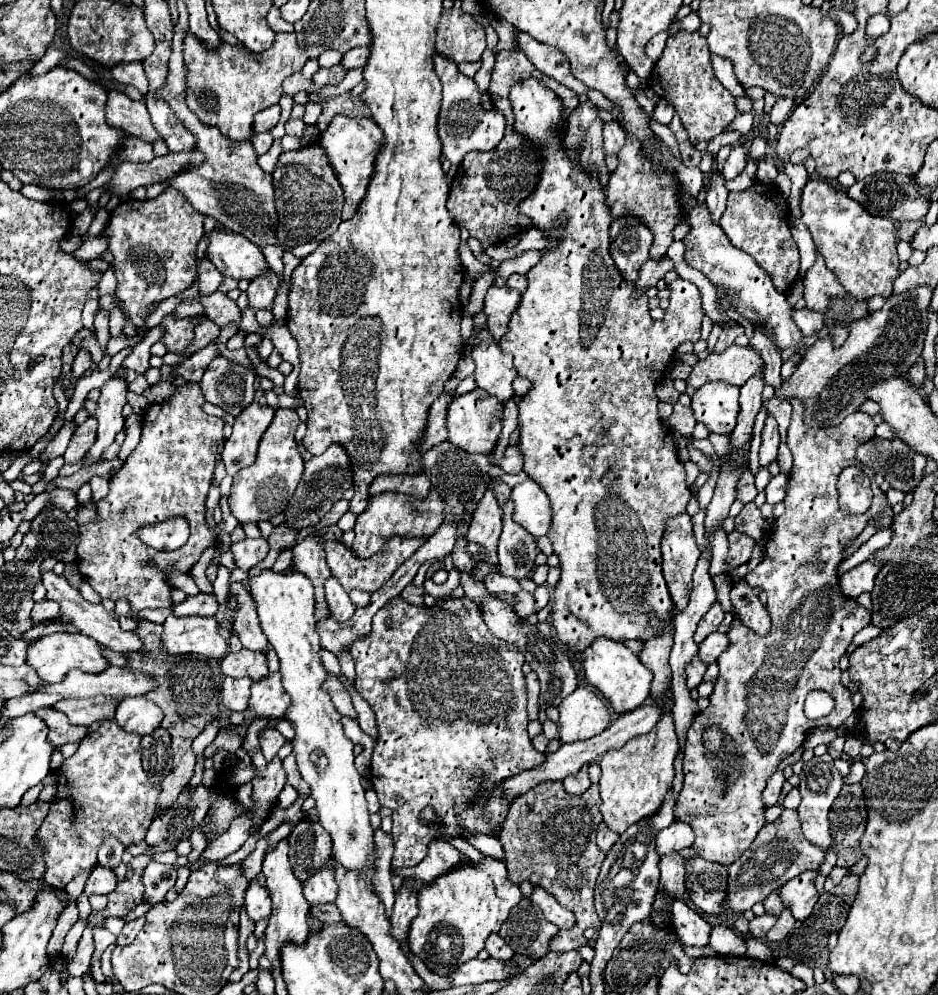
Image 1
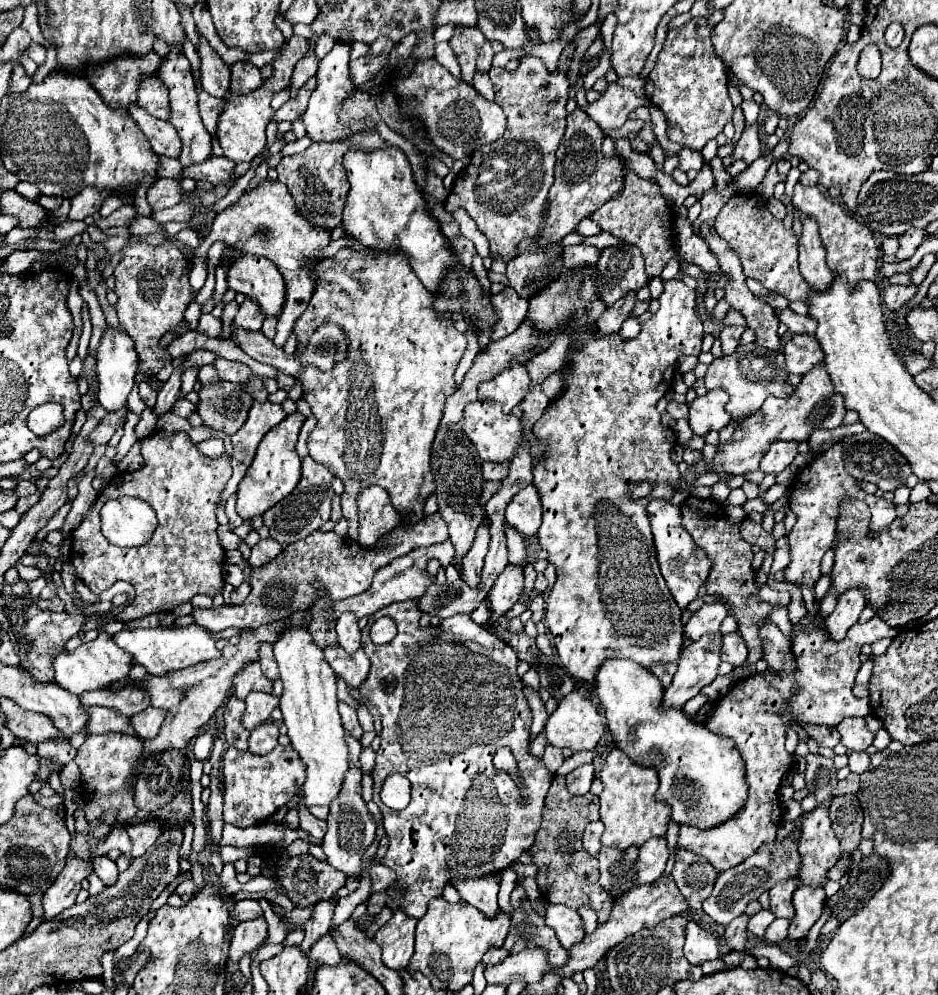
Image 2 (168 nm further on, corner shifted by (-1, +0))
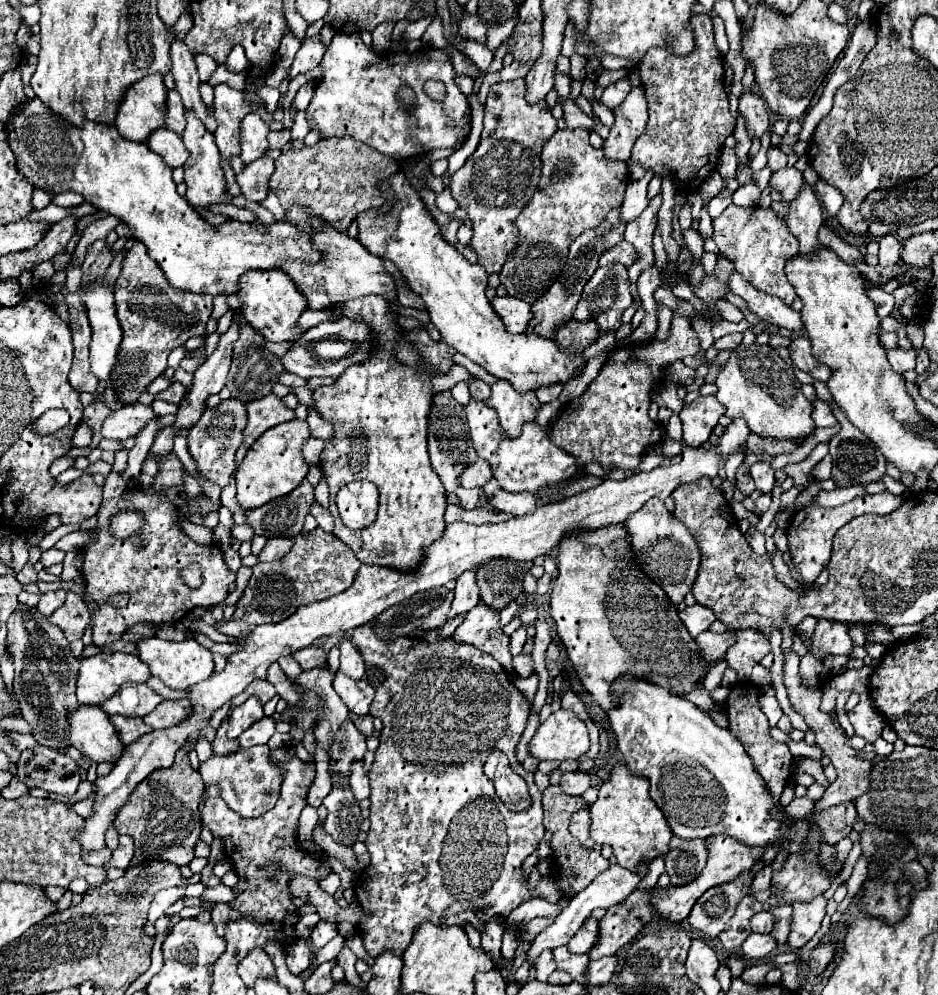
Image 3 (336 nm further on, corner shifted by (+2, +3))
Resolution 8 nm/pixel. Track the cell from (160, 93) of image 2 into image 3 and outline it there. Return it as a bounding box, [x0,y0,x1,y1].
[167,92,185,136]

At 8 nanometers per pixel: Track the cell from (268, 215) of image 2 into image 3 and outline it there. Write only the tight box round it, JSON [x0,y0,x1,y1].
[283,206,397,310]

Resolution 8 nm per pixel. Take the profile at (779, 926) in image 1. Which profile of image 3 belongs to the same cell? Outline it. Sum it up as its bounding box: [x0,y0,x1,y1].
[741,934,777,960]

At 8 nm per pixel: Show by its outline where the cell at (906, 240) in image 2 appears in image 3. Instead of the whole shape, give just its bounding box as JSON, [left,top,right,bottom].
[879,236,903,268]

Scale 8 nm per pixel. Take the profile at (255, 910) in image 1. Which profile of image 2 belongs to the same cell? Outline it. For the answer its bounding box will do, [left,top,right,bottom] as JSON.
[230,917,266,961]

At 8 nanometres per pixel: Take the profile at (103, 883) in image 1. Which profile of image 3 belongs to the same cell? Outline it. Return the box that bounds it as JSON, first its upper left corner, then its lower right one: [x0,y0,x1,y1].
[81,848,112,866]

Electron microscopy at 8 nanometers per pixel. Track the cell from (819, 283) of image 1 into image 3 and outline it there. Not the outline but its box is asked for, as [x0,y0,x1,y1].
[783,182,823,252]

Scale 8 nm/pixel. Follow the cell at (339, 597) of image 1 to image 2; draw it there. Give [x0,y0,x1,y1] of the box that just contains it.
[336,615,360,653]

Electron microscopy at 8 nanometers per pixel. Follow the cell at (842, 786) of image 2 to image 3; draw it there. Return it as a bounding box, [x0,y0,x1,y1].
[794,757,830,788]

